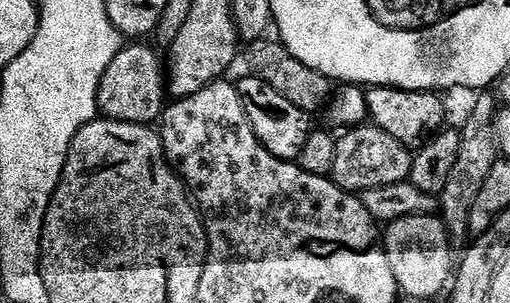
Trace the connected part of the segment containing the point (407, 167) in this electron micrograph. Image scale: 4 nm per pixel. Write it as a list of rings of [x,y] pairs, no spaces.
[[[372,123],[354,127],[340,134],[334,152],[334,167],[331,179],[340,189],[354,195],[364,195],[368,189],[387,187],[409,180],[413,166],[413,153],[399,139],[387,135],[387,131]]]

